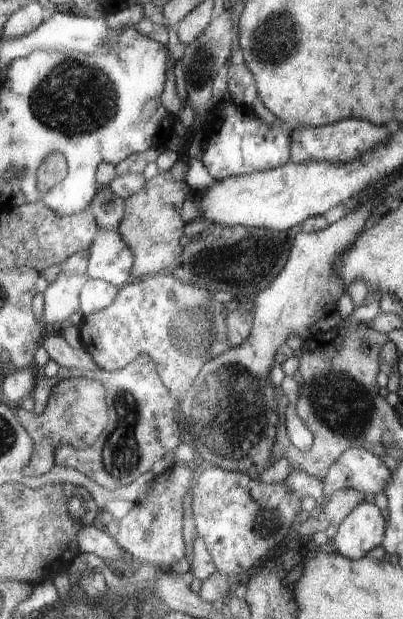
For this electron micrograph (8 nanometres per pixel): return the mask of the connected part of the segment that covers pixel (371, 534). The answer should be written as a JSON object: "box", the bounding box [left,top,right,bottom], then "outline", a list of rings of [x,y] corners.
{"box":[330,500,385,560],"outline":[[[364,500],[340,520],[330,543],[336,553],[356,560],[379,545],[385,527],[380,509]]]}

